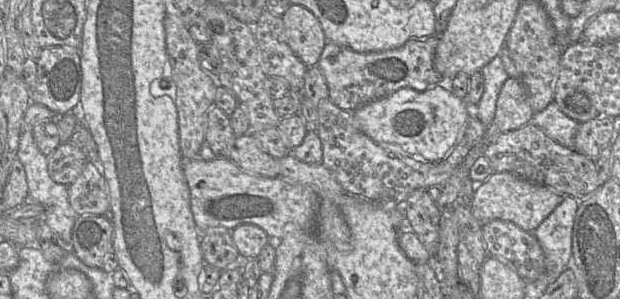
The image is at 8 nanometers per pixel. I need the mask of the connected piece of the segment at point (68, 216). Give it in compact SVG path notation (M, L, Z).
M21 131L17 158L22 163L28 185L29 199L39 203L44 208L43 218L50 229L56 233L64 242L71 244L74 223L77 214L68 200L68 186L53 181L48 173L48 157L43 155L35 144L31 131Z

